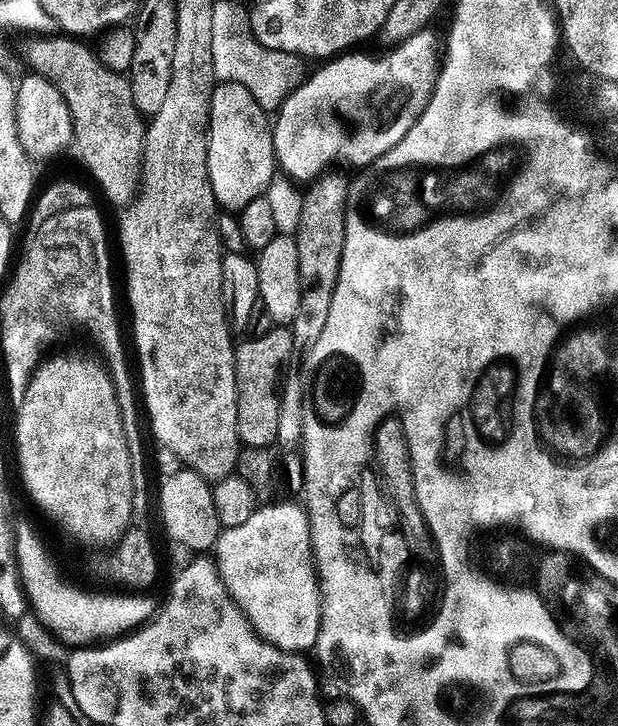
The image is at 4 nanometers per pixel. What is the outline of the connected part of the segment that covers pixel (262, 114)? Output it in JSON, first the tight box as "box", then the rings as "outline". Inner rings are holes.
{"box":[208,83,277,210],"outline":[[[217,83],[210,98],[210,122],[208,123],[208,177],[216,195],[216,203],[224,210],[239,210],[254,198],[265,195],[272,177],[277,175],[276,150],[272,145],[270,116],[254,100],[245,86]]]}

